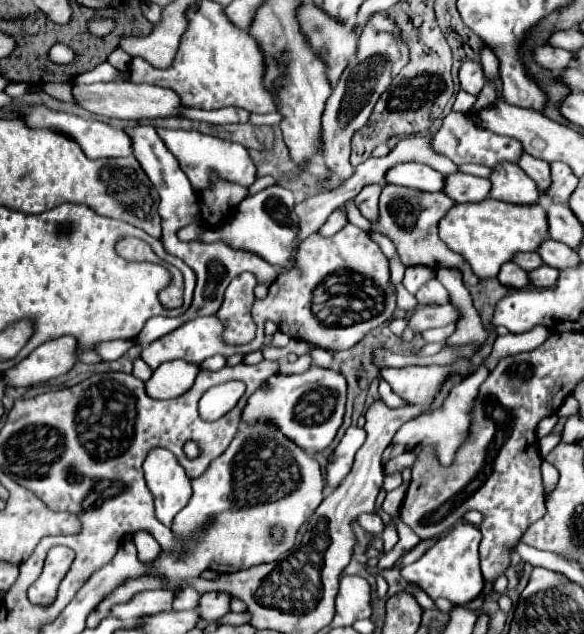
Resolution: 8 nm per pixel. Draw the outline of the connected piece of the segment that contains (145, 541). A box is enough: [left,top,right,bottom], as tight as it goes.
[134,531,160,561]

